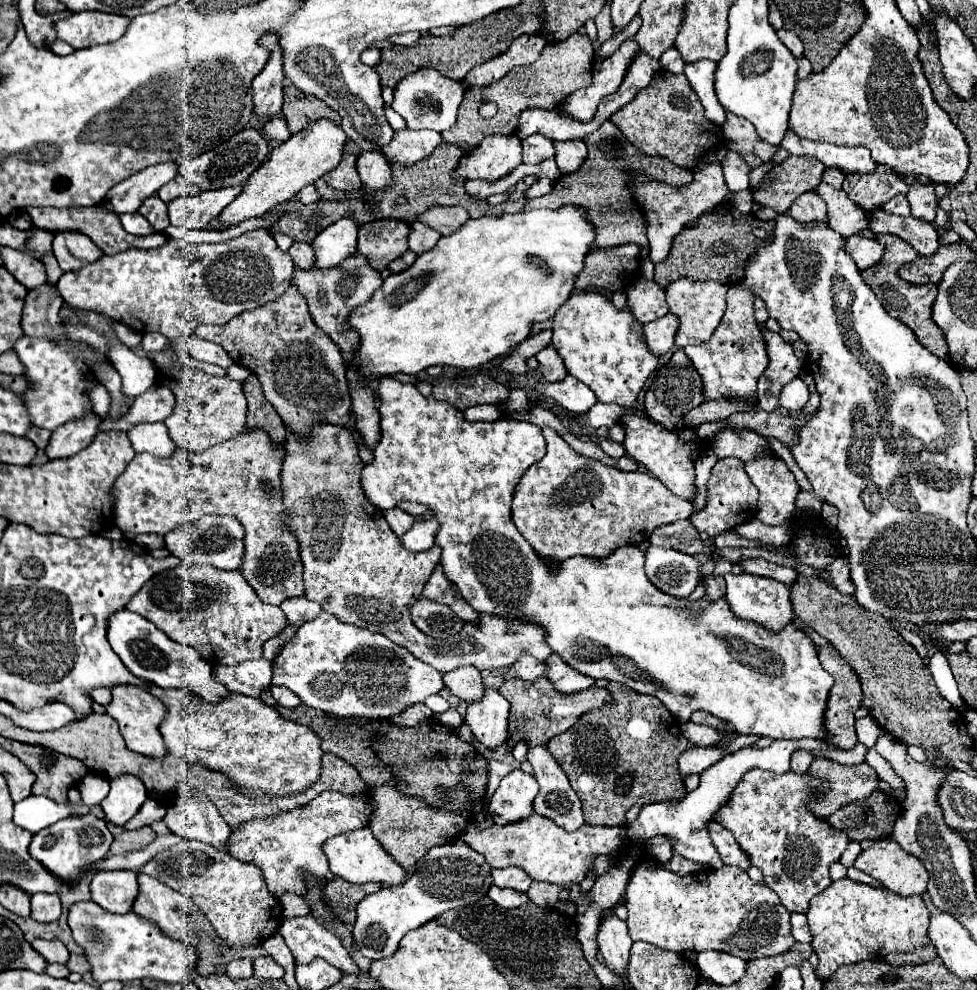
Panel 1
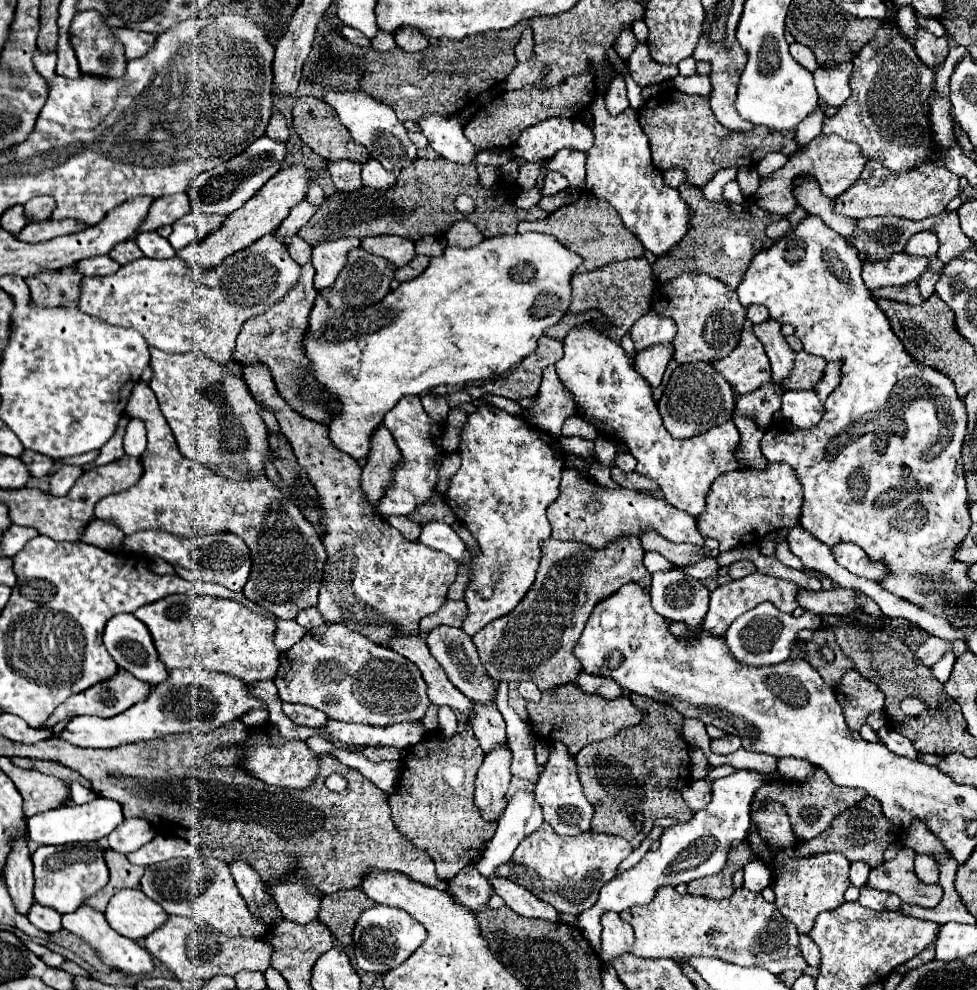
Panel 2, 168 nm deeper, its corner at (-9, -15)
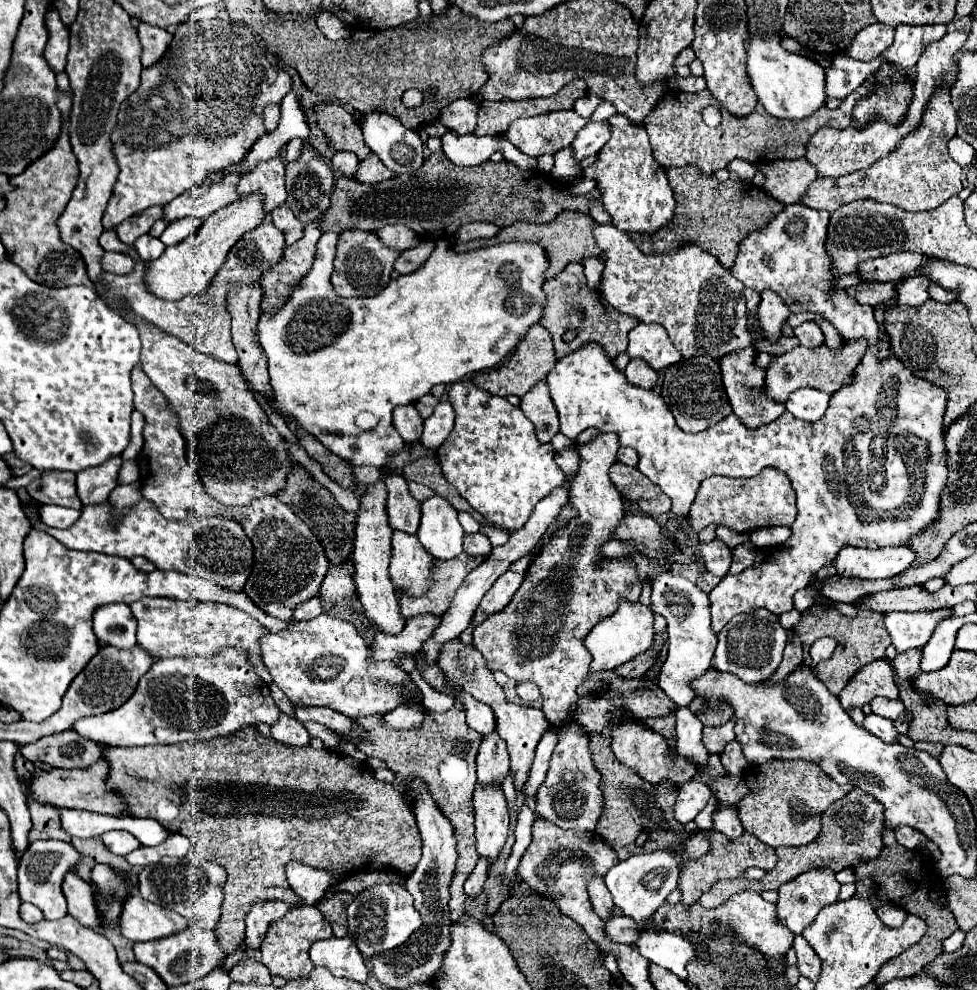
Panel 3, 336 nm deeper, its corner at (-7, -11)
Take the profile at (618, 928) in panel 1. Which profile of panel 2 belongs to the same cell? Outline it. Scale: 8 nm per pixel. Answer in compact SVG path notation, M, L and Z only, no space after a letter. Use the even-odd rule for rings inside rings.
M604 912L600 918L602 924L602 960L608 962L616 956L630 952L634 932L628 922L624 922L616 912Z

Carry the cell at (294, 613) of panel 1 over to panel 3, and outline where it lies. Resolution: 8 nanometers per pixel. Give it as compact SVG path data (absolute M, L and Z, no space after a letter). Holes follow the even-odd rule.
M310 598L302 604L298 604L298 608L294 612L294 620L310 620L310 618L316 618L318 614L322 614L322 604L318 598Z

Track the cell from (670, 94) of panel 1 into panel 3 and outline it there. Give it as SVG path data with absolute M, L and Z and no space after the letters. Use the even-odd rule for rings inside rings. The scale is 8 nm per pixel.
M868 78L860 88L856 88L848 98L842 100L838 110L830 110L830 108L822 106L818 112L814 112L802 120L774 118L760 104L756 106L756 110L750 116L744 116L744 118L734 118L732 114L726 112L726 108L720 108L722 122L718 128L710 128L702 120L702 110L706 106L710 106L710 104L720 106L714 100L714 96L710 94L710 90L702 90L696 94L678 92L678 90L674 90L674 94L672 94L668 90L658 100L658 106L654 106L654 112L650 112L650 116L646 116L644 128L650 136L652 152L660 166L664 166L664 168L694 166L704 176L712 176L716 170L726 168L728 162L734 158L742 158L752 164L766 164L770 160L780 160L780 158L790 158L790 160L802 158L806 152L806 144L816 130L826 128L826 126L830 126L830 128L852 126L852 120L850 120L852 108L858 98L870 94L872 86L874 86L874 80Z

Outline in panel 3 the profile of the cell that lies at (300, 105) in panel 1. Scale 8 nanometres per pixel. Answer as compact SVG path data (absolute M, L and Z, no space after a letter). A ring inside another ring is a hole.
M322 102L314 106L316 124L326 134L328 144L334 150L348 150L354 152L360 160L370 154L370 148L362 140L362 130L358 128L354 116L346 112L336 102Z

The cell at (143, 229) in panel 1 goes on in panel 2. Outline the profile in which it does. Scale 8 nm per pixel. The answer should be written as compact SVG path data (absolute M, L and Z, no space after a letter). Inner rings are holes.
M142 232L134 240L146 258L172 258L176 254L176 250L168 244L168 240L160 238L158 232L148 232L148 234Z

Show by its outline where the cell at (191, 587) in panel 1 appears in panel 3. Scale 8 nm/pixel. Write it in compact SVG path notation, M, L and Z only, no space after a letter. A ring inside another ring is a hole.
M142 598L130 604L134 618L138 620L138 646L142 646L154 660L172 656L216 656L222 648L242 648L248 652L250 664L262 680L272 684L268 668L262 664L262 652L258 652L258 640L266 636L268 628L258 624L252 616L238 608L230 608L220 602L200 600L172 600L172 598Z

